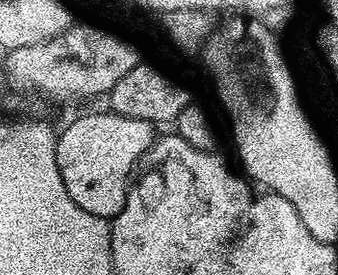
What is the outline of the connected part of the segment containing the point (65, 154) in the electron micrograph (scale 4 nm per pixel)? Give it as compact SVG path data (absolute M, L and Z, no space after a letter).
M111 111L104 113L88 113L85 117L76 117L63 130L59 130L56 139L56 166L62 177L62 183L66 187L68 197L82 207L82 211L90 211L90 215L111 219L122 207L124 198L121 190L112 189L112 177L120 177L124 169L131 170L139 161L141 153L146 146L153 140L153 122L143 121L142 119L130 119L122 117Z

